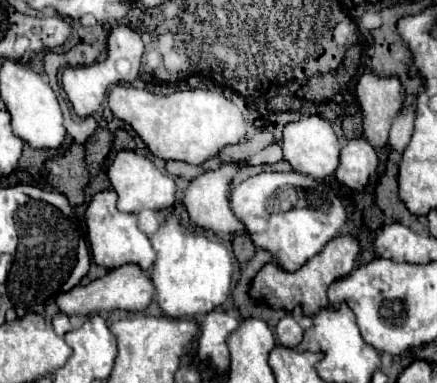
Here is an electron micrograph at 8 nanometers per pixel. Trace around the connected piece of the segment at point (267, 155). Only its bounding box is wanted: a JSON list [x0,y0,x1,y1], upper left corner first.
[247,144,283,166]

